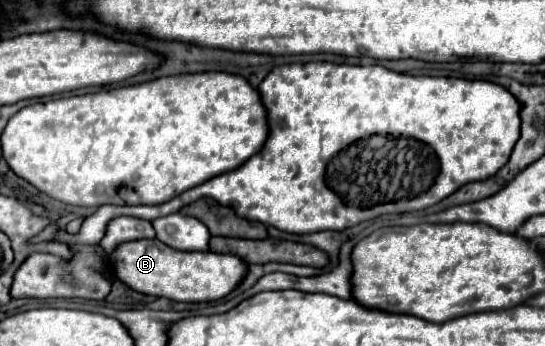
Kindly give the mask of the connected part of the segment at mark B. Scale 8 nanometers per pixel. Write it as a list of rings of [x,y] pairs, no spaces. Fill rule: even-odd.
[[[157,238],[135,240],[119,244],[111,254],[111,268],[117,280],[125,282],[129,288],[149,294],[165,296],[175,302],[213,302],[227,296],[247,274],[245,262],[237,256],[217,254],[217,252],[181,252],[165,246]]]

